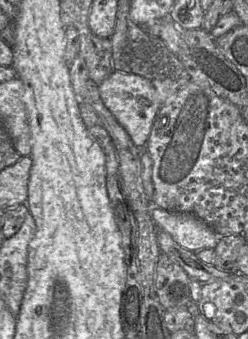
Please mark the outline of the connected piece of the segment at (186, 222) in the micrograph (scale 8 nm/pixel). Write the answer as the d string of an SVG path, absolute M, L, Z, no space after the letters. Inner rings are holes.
M152 206L151 217L158 230L165 231L180 246L192 252L204 248L214 249L218 243L219 235L191 213Z

